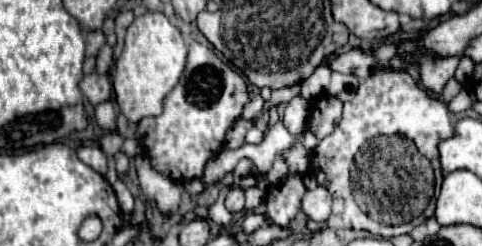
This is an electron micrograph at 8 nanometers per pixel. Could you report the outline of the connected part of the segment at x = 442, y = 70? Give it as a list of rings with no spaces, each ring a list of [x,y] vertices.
[[[424,57],[420,61],[420,77],[424,89],[440,95],[446,81],[454,77],[456,65],[458,65],[458,57],[438,57],[438,59]]]

